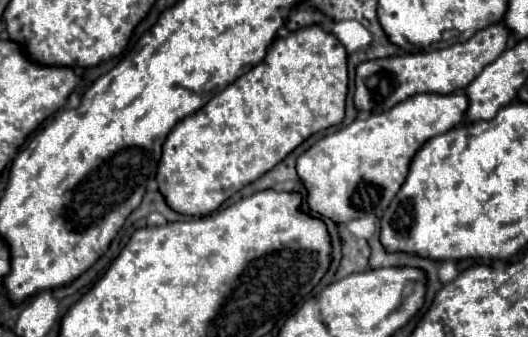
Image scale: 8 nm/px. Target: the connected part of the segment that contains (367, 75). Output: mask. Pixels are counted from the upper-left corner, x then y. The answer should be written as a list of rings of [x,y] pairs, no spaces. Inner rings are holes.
[[[497,23],[477,31],[465,43],[455,43],[445,49],[363,61],[355,69],[355,109],[363,115],[383,113],[417,93],[461,93],[483,71],[485,65],[493,63],[507,49],[507,41],[509,29],[505,29],[503,23]]]

